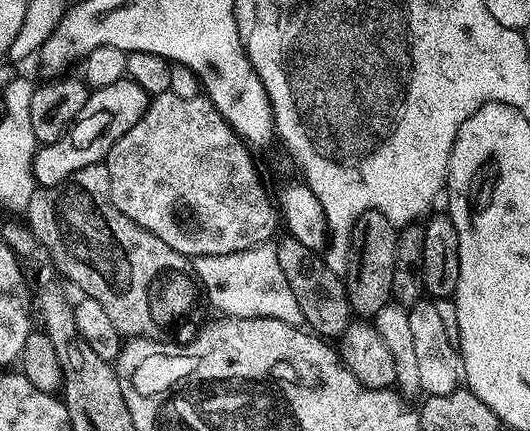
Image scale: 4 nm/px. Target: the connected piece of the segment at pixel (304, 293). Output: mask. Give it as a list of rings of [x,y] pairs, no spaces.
[[[282,236],[282,240],[278,239],[275,244],[279,270],[283,270],[283,278],[287,278],[295,294],[295,302],[299,302],[299,310],[303,314],[305,324],[322,338],[341,337],[343,330],[347,330],[351,322],[344,279],[335,275],[314,249],[303,246],[303,242],[299,242],[294,236]]]

